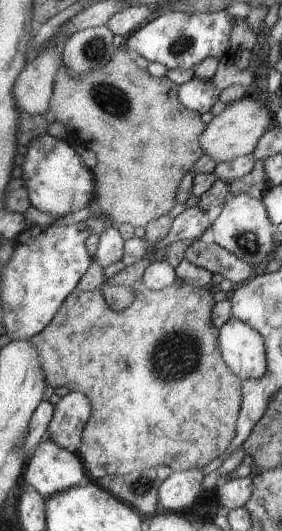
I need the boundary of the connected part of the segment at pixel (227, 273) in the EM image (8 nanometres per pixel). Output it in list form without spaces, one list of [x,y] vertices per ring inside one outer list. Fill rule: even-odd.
[[[202,240],[194,242],[187,248],[185,259],[213,274],[222,274],[236,287],[242,286],[258,272],[257,268],[250,266],[235,254]]]

